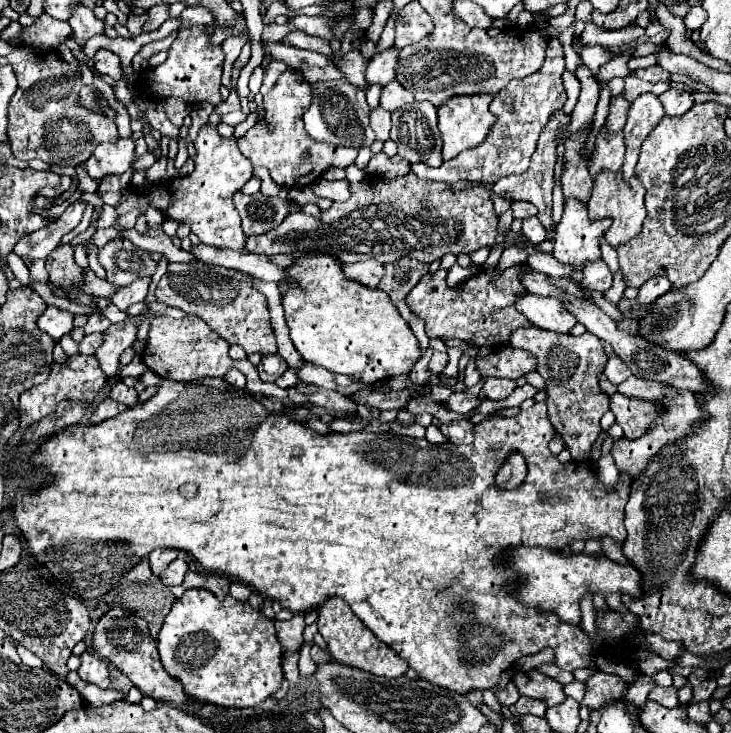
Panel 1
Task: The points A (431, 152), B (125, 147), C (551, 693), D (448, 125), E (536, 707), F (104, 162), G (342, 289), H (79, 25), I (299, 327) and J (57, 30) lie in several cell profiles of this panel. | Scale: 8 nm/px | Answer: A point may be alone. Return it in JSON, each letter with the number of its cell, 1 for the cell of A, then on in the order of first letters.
{"A":1,"B":2,"C":3,"D":4,"E":5,"F":2,"G":6,"H":7,"I":6,"J":8}

